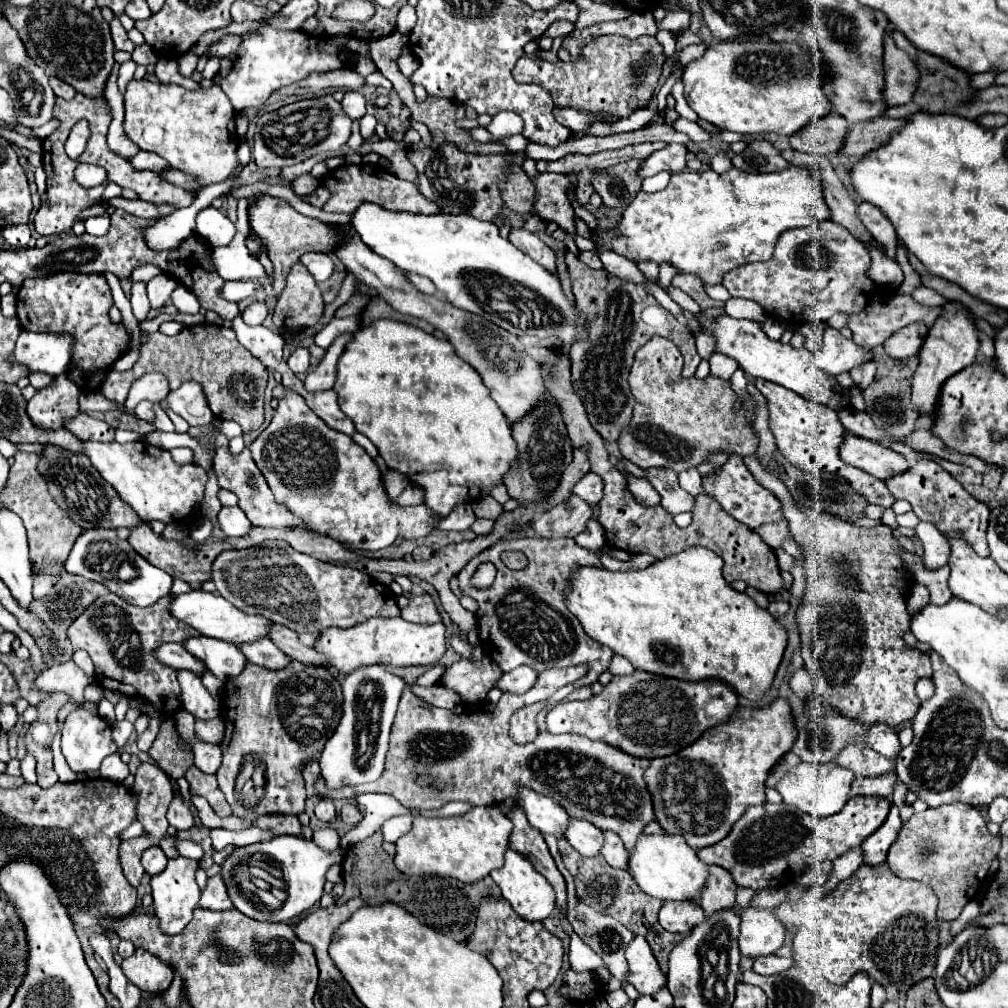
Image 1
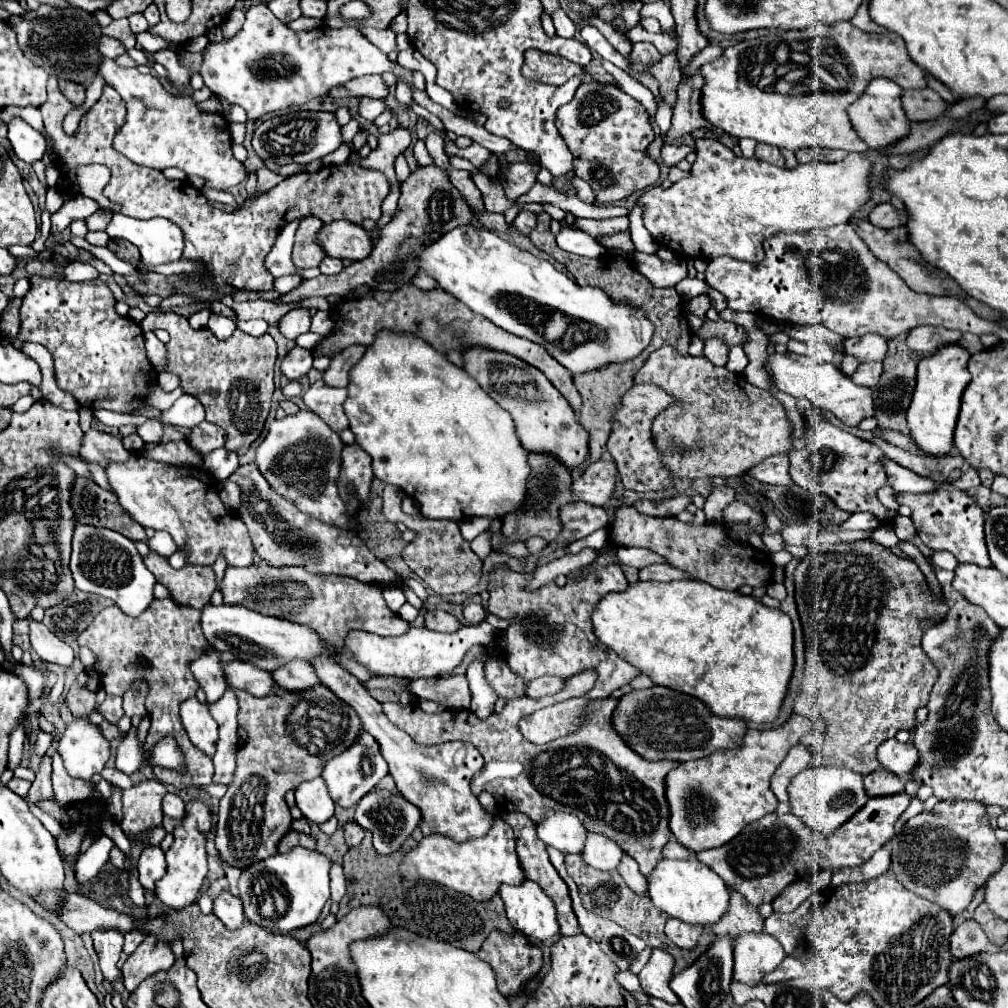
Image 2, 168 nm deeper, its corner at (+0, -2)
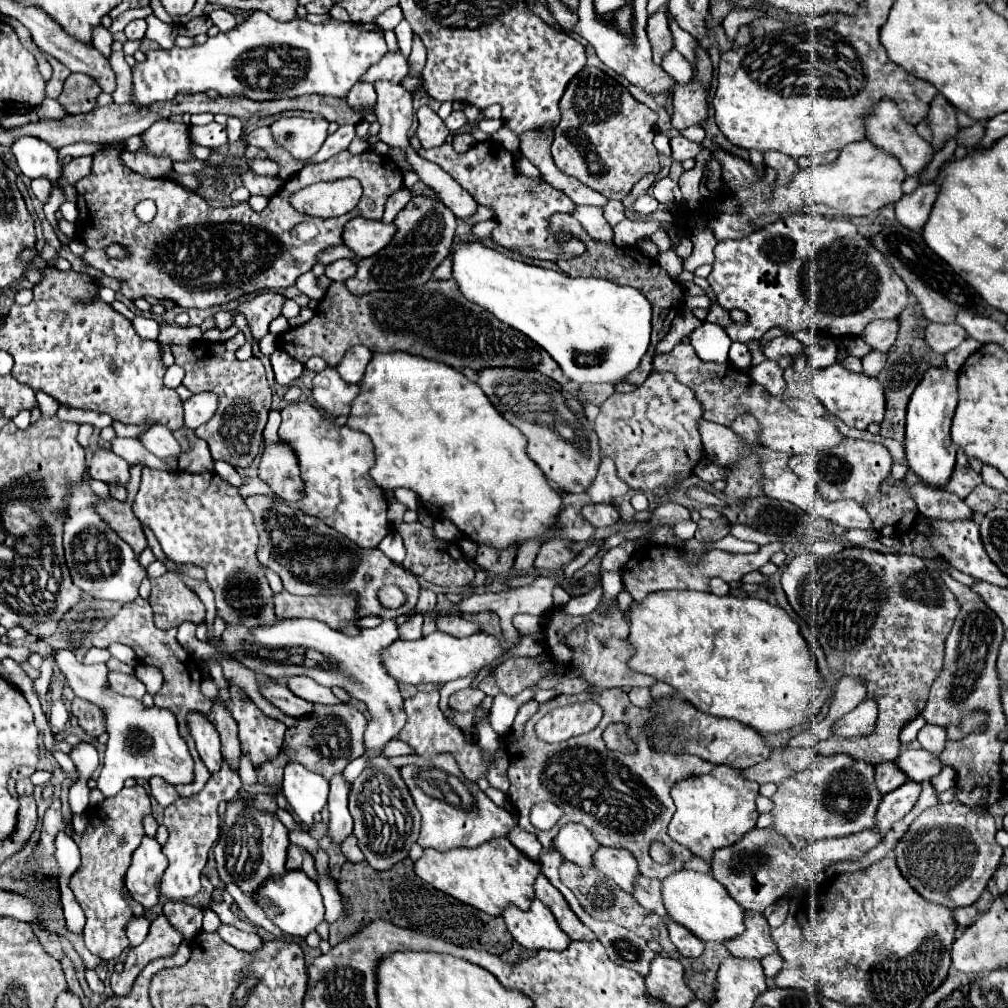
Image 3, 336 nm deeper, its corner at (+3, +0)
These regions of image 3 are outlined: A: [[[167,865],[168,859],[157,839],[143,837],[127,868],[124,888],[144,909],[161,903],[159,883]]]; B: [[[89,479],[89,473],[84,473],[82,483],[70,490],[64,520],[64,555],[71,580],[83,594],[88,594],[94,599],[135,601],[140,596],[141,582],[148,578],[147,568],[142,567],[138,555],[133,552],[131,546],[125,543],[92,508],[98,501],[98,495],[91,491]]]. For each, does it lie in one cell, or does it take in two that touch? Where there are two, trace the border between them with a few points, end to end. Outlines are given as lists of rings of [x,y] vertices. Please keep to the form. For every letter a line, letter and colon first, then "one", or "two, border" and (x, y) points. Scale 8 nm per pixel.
A: one
B: one

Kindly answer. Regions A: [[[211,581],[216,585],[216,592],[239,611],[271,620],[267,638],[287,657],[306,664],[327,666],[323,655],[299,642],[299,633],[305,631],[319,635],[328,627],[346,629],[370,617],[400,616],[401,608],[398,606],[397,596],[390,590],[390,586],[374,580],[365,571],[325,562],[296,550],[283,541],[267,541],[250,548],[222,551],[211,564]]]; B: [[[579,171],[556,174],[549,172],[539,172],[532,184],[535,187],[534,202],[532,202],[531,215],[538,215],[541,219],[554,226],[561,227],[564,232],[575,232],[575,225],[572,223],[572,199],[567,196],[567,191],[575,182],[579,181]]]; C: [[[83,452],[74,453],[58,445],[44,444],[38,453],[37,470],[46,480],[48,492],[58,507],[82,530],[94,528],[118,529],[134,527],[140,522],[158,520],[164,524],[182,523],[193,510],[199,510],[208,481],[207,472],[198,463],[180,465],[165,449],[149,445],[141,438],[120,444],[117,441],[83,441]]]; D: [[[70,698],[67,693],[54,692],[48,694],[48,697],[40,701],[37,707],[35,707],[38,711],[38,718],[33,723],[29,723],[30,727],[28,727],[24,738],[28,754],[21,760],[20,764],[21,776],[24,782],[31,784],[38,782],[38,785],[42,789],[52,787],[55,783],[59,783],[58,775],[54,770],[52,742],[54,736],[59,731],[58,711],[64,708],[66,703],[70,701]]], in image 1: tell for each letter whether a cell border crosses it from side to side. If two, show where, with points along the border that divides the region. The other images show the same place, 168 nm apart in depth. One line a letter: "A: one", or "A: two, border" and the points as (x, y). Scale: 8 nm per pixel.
A: two, border (271, 622), (284, 624), (297, 634)
B: one
C: two, border (83, 451), (98, 473), (139, 516), (141, 521)
D: two, border (28, 754), (34, 757), (36, 764), (34, 770), (37, 781)

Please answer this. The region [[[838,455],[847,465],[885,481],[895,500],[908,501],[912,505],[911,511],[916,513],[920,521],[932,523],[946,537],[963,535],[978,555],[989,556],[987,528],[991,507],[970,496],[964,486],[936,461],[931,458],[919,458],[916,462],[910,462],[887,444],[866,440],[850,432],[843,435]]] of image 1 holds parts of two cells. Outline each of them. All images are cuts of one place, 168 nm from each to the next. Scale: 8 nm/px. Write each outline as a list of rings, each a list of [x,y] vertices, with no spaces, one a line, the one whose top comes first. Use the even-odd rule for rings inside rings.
[[[850,432],[843,435],[839,443],[838,455],[847,465],[865,471],[874,478],[885,481],[893,475],[909,469],[910,461],[893,451],[887,444],[854,436]]]
[[[919,458],[910,464],[902,474],[886,480],[886,486],[895,500],[908,501],[912,505],[911,511],[916,513],[920,521],[932,523],[946,537],[963,535],[978,555],[989,556],[987,528],[991,507],[970,496],[953,475],[931,458]]]

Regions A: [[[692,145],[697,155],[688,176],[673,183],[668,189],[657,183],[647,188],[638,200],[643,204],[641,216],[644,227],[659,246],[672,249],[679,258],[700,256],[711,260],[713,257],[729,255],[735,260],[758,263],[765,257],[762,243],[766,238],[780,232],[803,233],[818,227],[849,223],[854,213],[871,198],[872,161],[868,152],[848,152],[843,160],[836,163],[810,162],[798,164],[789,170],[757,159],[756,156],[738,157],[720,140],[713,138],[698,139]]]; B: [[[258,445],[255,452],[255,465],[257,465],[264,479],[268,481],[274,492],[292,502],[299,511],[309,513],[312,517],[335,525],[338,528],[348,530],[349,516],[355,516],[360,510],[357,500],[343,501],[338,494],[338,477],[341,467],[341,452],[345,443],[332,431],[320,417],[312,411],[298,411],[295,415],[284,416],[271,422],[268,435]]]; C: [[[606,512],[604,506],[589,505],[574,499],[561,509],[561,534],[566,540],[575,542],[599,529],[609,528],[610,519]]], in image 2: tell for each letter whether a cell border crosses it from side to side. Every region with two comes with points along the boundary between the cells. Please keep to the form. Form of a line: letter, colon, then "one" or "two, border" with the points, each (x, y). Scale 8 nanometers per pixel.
A: one
B: one
C: one

